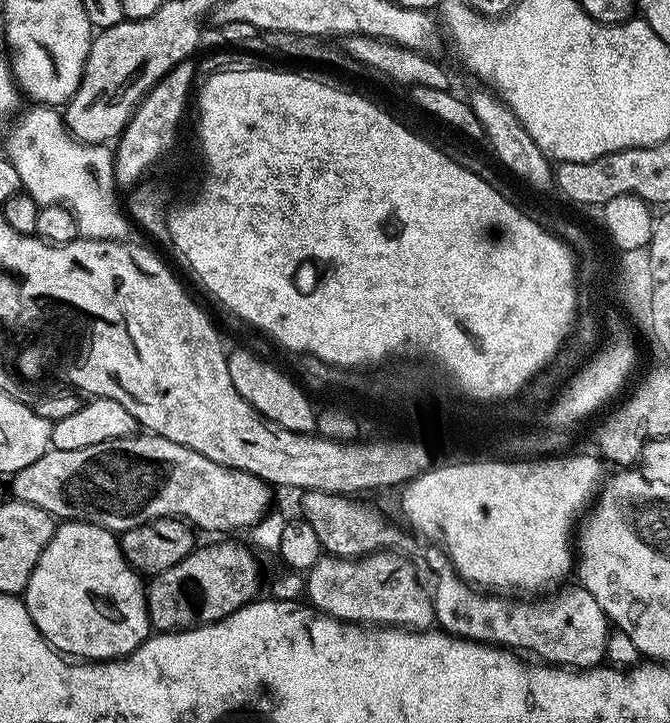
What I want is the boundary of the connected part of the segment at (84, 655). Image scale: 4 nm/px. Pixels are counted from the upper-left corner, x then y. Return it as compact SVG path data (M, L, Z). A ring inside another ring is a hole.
M66 520L55 525L52 537L28 578L22 599L46 643L65 657L79 658L84 662L122 660L147 640L153 631L148 621L145 581L124 556L117 533L81 520Z

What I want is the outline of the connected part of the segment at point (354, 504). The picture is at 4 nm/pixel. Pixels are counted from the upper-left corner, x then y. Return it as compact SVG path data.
M306 492L303 493L299 497L300 500L300 512L299 515L306 522L310 522L310 526L314 530L314 534L318 534L318 542L320 543L321 549L327 555L330 556L341 556L342 558L346 558L347 560L357 560L359 556L369 556L371 552L399 552L401 556L407 556L409 558L417 558L416 556L420 556L420 560L418 559L418 568L421 573L429 572L432 575L432 588L430 584L430 592L432 595L432 609L434 610L434 614L436 615L435 623L438 625L439 631L447 632L449 636L457 636L459 640L473 640L474 642L478 642L479 644L495 644L497 648L506 648L509 650L515 650L517 653L525 654L524 652L529 652L529 657L535 658L537 661L543 662L549 666L559 666L561 668L567 668L569 670L587 670L589 668L595 668L597 665L604 660L604 651L606 650L606 638L608 637L608 633L610 631L610 621L608 616L602 610L602 606L598 606L598 602L594 602L594 594L590 594L586 591L585 588L579 586L573 586L573 588L568 588L569 586L560 586L555 589L551 594L545 595L543 597L544 604L536 604L540 602L524 602L528 604L511 604L511 599L505 598L500 594L485 594L481 589L468 584L461 576L456 573L454 570L454 566L450 562L450 558L447 554L444 553L444 549L431 543L424 542L421 543L419 539L411 531L405 530L403 527L395 528L394 525L391 524L390 521L387 520L386 517L383 516L380 512L375 512L372 508L367 508L364 504L359 504L359 499L353 498L348 494L341 494L339 492Z

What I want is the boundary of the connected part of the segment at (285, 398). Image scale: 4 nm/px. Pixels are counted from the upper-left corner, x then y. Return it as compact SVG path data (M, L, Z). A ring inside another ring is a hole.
M236 348L227 353L230 382L234 382L234 390L258 410L270 422L282 426L286 430L311 433L316 427L317 409L312 408L308 396L288 376L283 376L272 364L267 364L260 356L247 352L244 348Z

